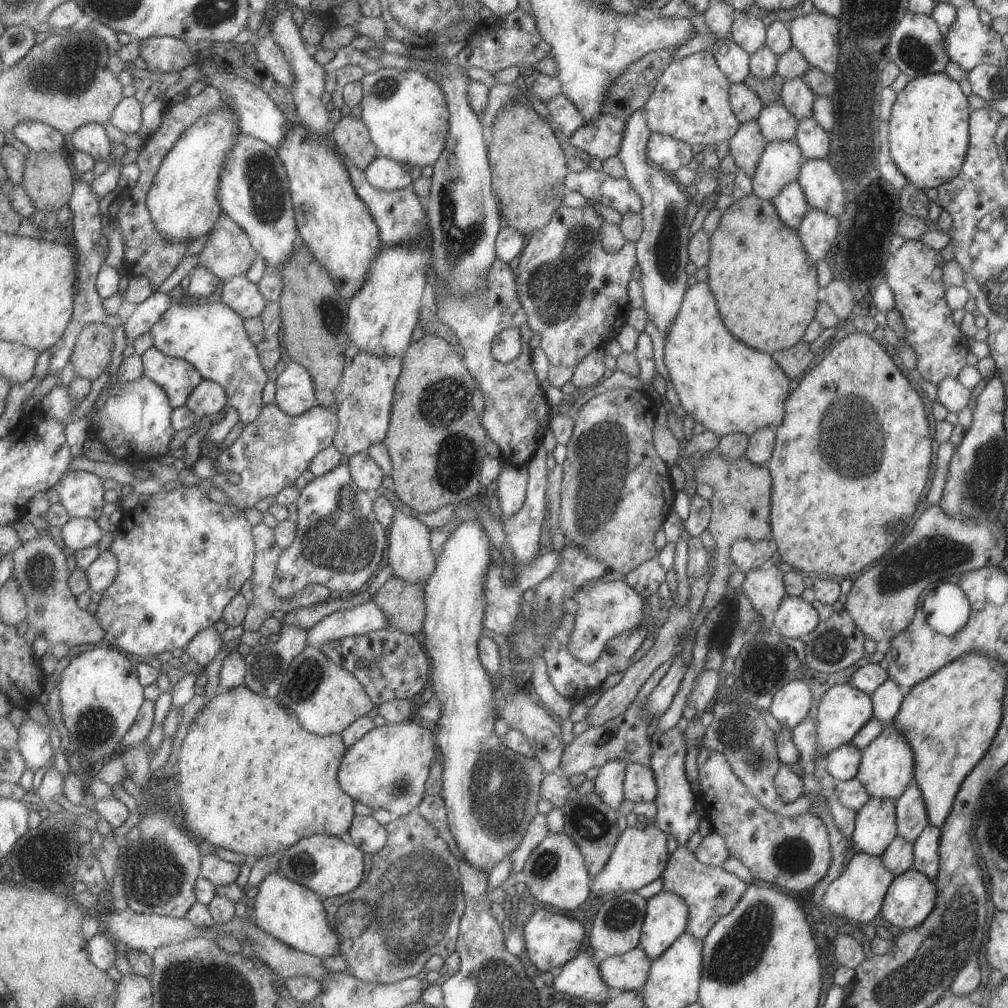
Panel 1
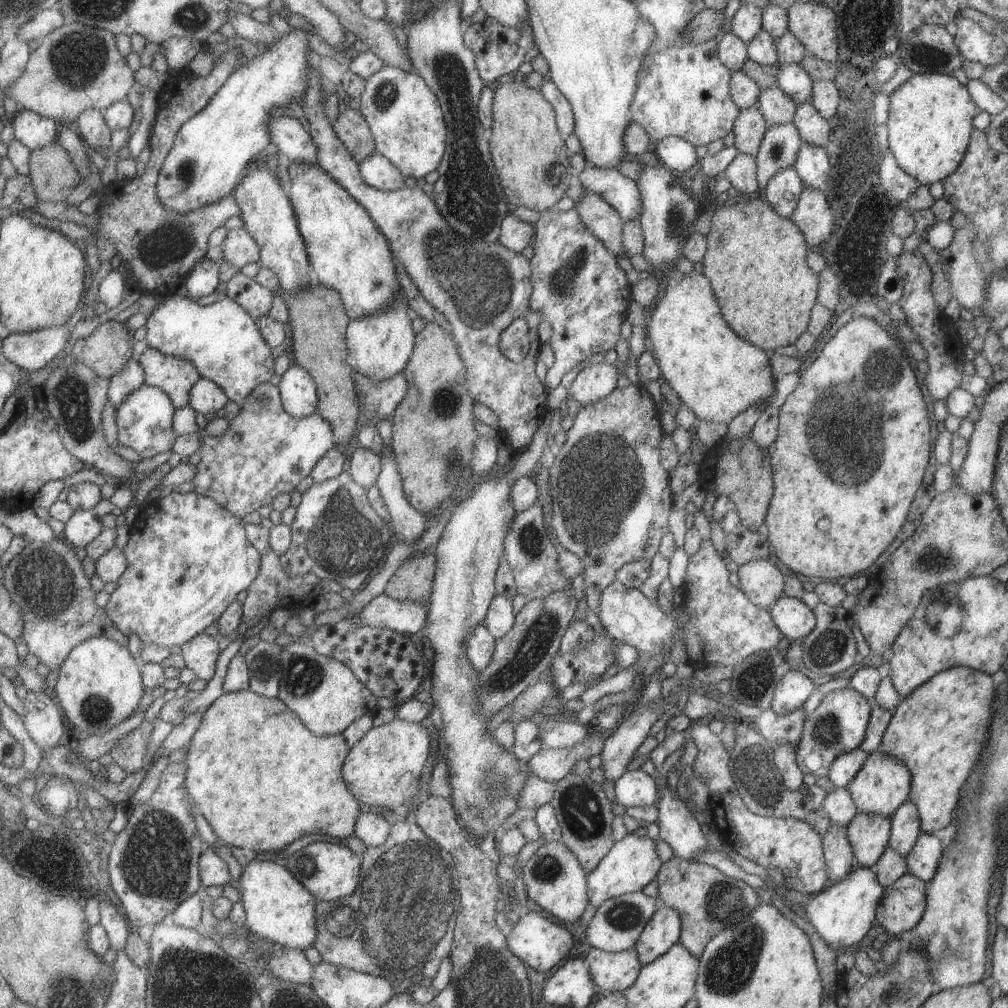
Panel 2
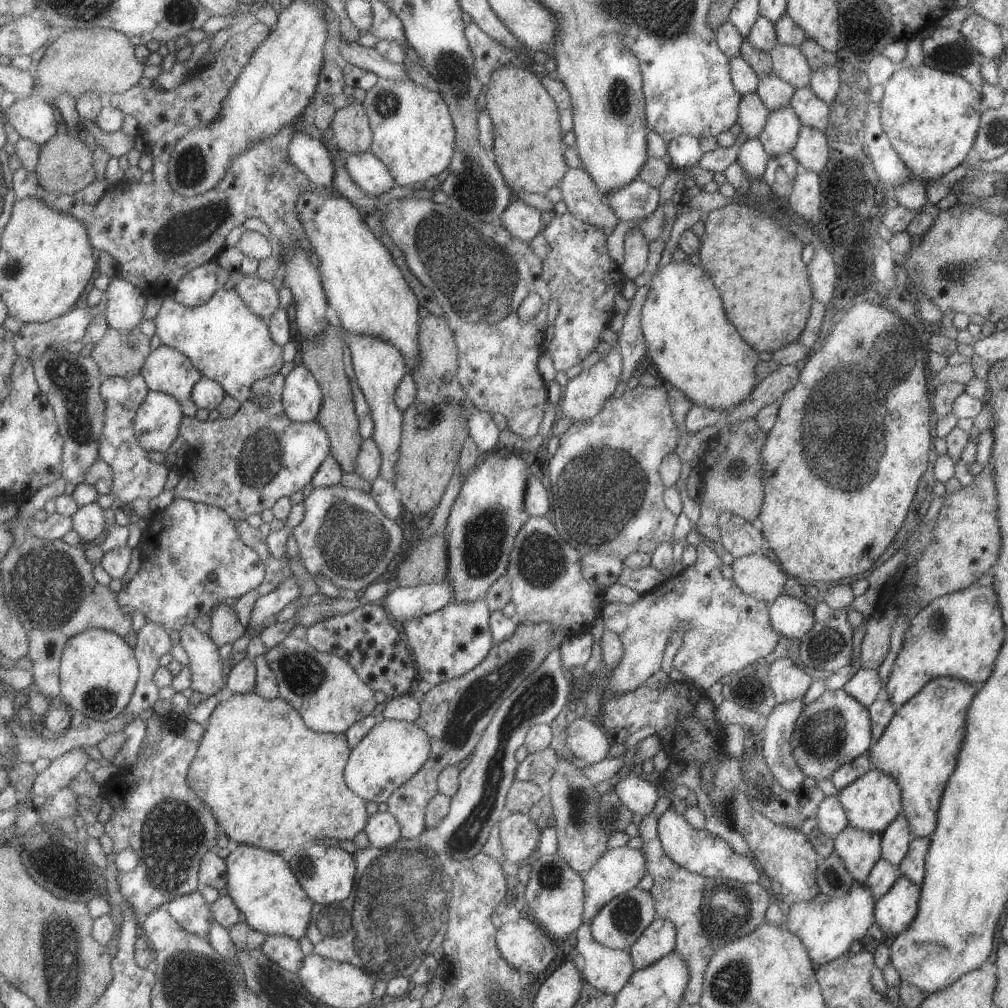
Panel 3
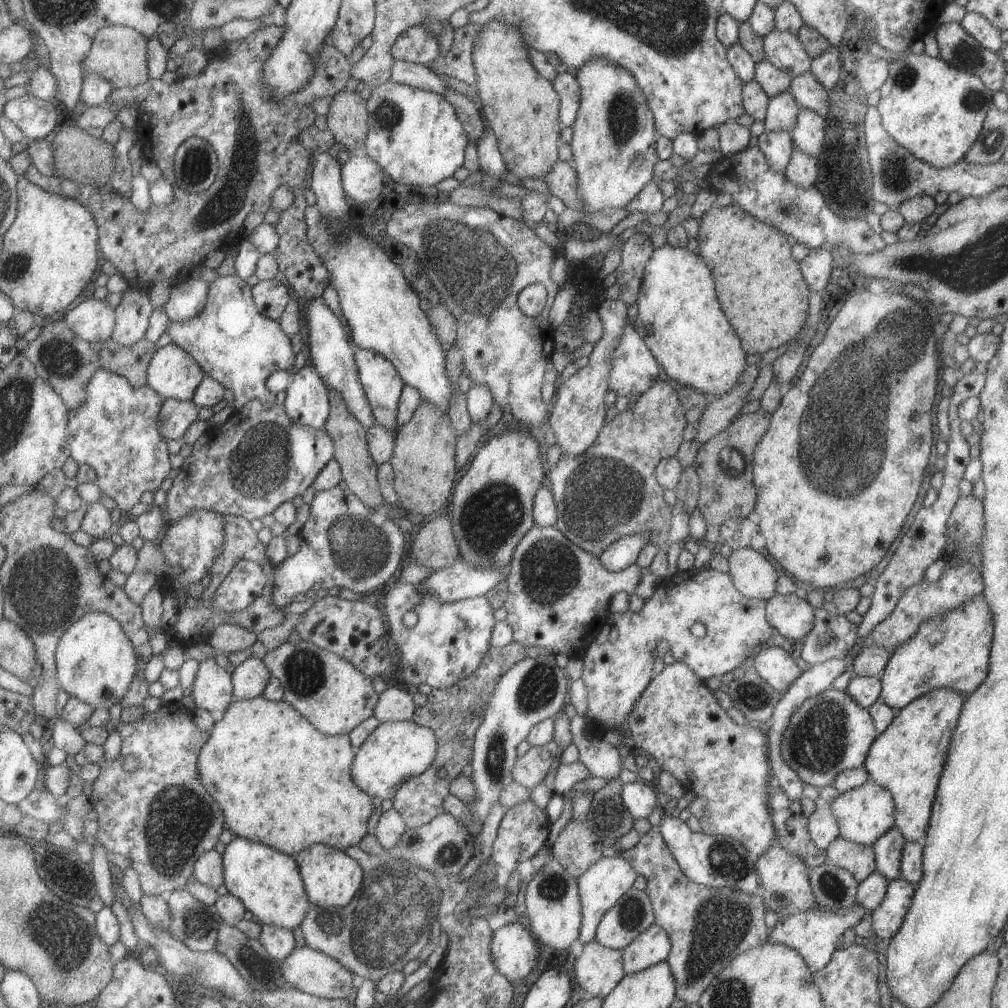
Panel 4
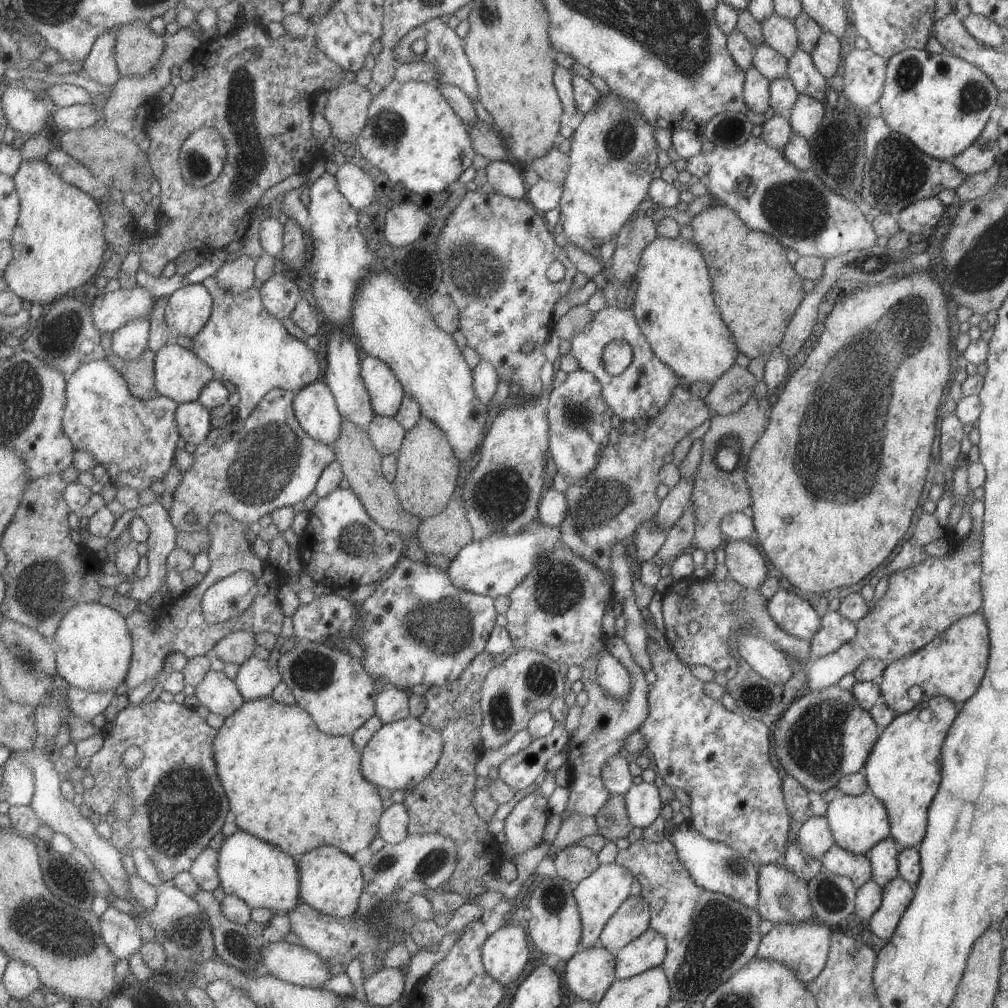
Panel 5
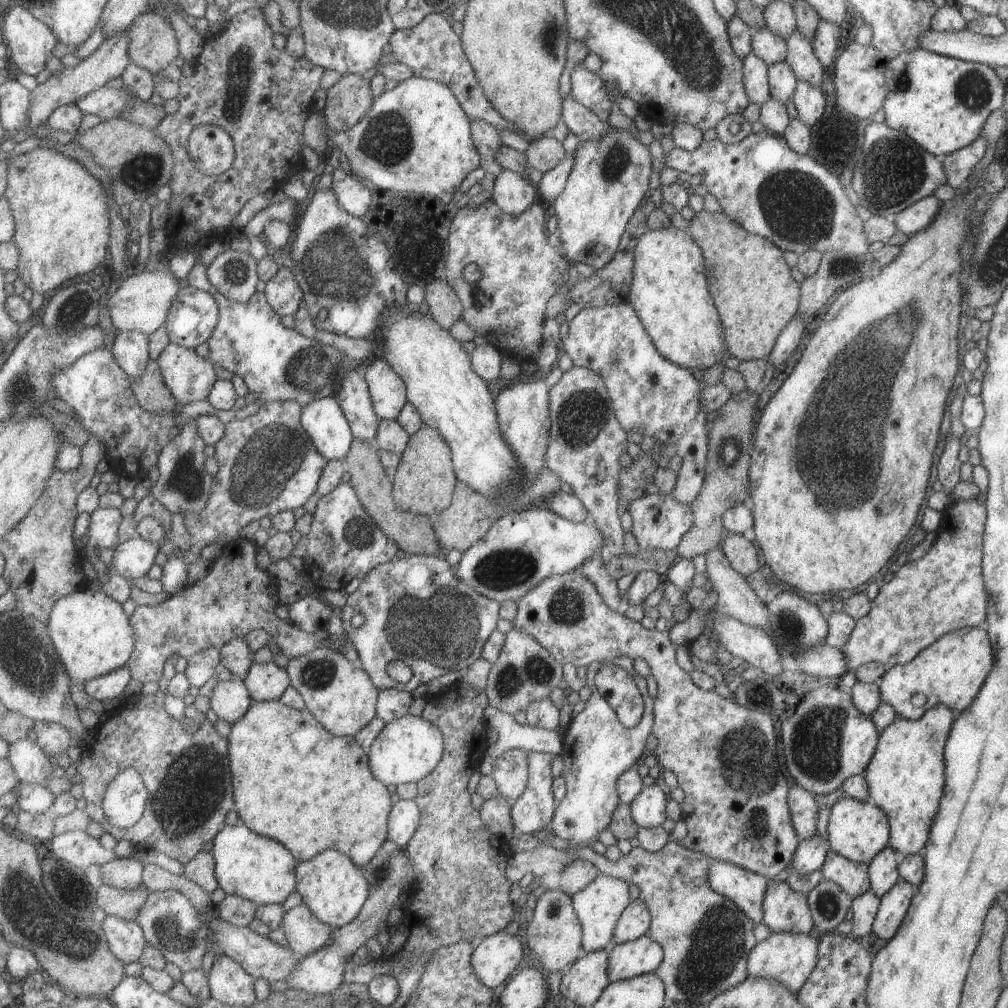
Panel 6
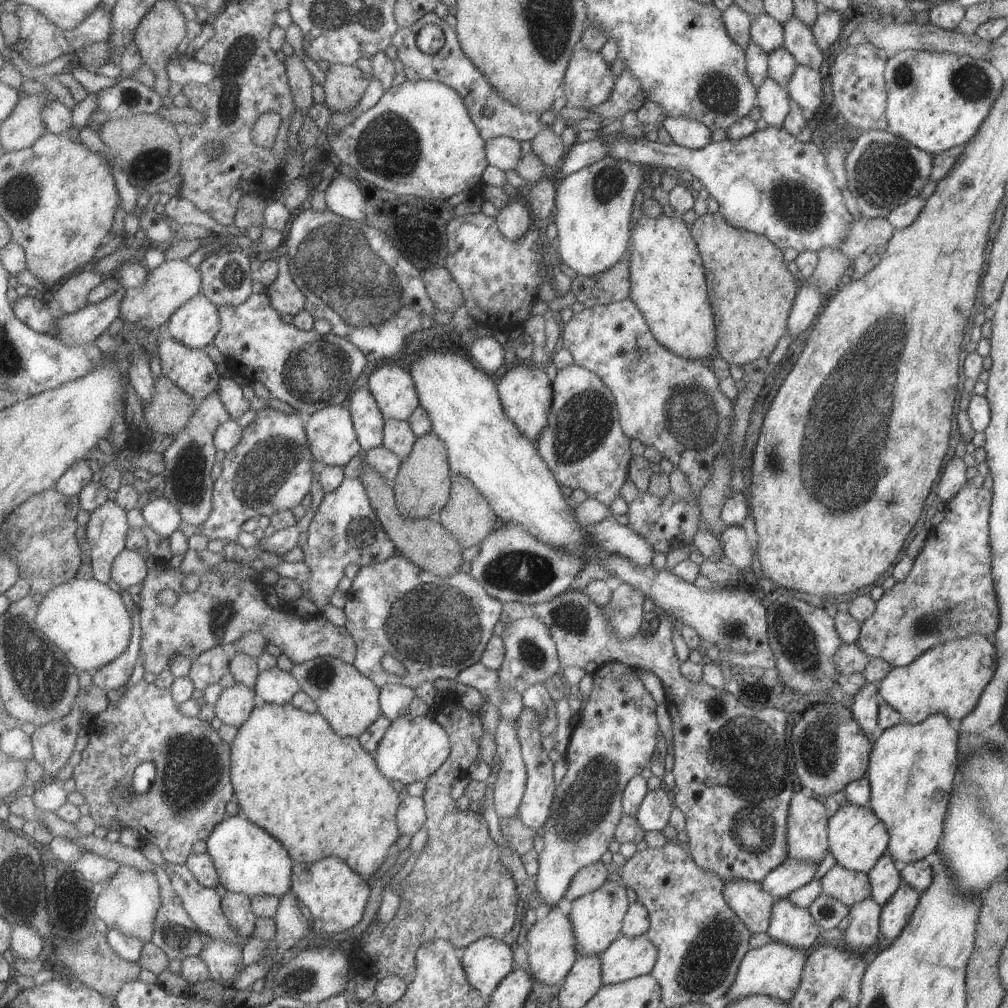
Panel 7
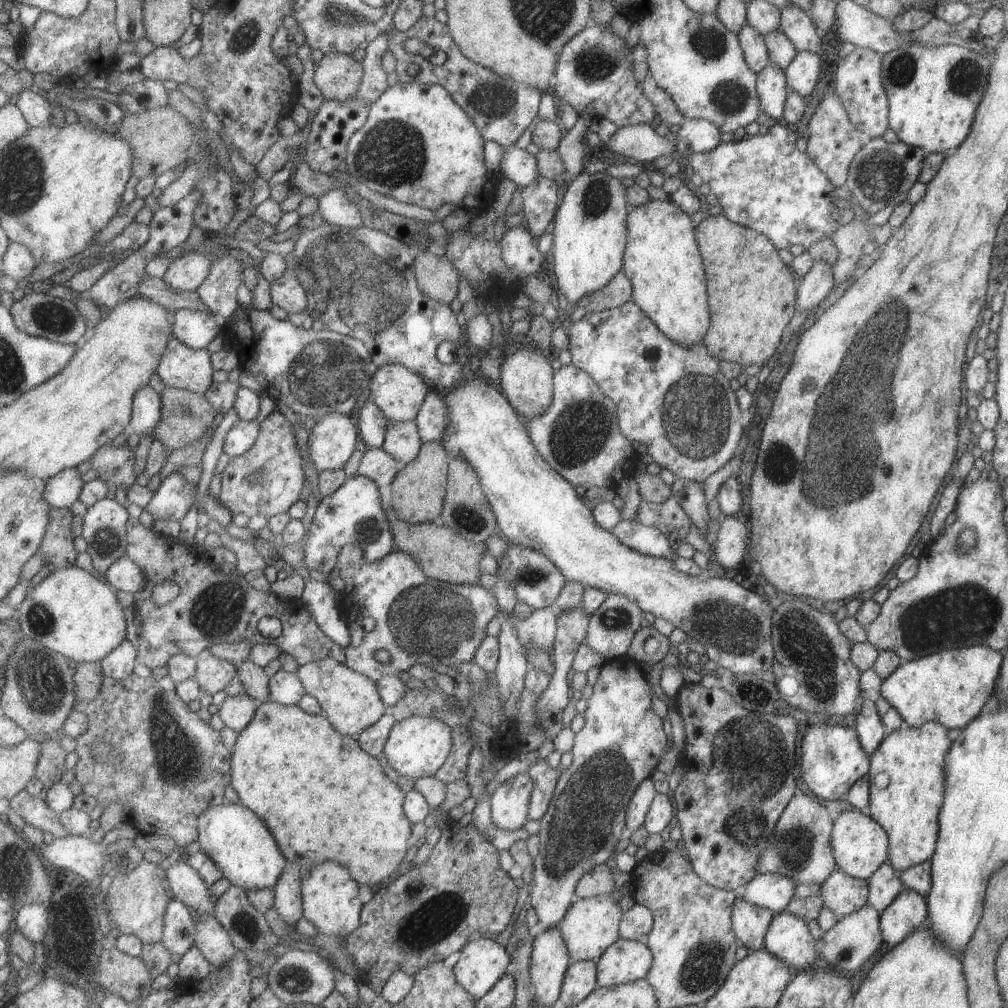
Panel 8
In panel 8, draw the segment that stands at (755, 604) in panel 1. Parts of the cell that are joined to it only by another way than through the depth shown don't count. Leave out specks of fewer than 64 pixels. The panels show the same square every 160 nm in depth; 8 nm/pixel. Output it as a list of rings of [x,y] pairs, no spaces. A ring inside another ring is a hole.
[[[738,516],[723,517],[719,523],[717,538],[711,546],[716,566],[721,564],[733,568],[741,562],[748,544],[748,531],[747,522]]]

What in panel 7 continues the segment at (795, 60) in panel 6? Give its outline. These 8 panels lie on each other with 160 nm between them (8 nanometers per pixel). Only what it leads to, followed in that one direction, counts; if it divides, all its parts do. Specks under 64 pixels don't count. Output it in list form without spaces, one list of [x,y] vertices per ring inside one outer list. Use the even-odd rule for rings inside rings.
[[[791,17],[782,24],[784,48],[793,56],[797,65],[818,72],[823,53],[815,44],[812,32],[798,18]]]

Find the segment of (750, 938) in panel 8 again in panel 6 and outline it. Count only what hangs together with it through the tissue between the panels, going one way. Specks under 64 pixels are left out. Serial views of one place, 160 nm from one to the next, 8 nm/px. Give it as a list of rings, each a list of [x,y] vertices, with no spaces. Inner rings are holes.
[[[711,858],[706,877],[711,890],[731,900],[755,926],[761,922],[766,879],[736,864]]]

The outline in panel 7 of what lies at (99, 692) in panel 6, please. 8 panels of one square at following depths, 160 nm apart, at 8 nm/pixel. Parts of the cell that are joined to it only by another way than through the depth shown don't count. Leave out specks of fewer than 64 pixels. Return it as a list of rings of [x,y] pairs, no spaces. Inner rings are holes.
[[[136,606],[130,612],[131,620],[133,620],[133,636],[131,636],[130,647],[114,663],[91,674],[94,684],[103,690],[117,690],[117,688],[125,686],[131,680],[135,666],[140,663],[142,628],[140,627],[139,608]]]

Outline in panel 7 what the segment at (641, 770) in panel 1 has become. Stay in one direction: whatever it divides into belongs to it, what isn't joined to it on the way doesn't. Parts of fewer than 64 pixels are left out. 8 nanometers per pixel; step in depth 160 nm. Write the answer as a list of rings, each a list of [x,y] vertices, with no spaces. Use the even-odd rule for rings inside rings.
[[[658,787],[647,791],[634,817],[645,831],[661,831],[668,823],[671,809],[671,800],[667,792]]]

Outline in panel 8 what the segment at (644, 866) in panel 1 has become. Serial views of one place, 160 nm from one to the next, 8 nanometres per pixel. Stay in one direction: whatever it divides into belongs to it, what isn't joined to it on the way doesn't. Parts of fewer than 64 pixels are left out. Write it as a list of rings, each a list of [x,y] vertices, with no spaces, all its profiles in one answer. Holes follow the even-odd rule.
[[[617,894],[576,898],[557,924],[571,962],[597,960],[603,951],[618,939],[618,926],[623,910]]]

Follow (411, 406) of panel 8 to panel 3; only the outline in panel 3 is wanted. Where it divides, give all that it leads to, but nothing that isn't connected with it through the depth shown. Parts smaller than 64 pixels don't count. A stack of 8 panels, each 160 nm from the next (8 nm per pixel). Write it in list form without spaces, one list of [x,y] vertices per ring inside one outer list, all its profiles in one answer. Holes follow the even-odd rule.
[[[349,334],[348,346],[352,352],[352,363],[356,379],[361,386],[367,401],[369,402],[375,422],[375,435],[372,437],[379,450],[383,452],[383,464],[380,476],[385,476],[385,480],[397,481],[397,466],[401,457],[402,436],[404,428],[404,413],[398,408],[395,396],[399,384],[408,374],[407,360],[401,354],[401,349],[393,346],[391,342],[377,338],[377,336],[359,336],[359,334]]]

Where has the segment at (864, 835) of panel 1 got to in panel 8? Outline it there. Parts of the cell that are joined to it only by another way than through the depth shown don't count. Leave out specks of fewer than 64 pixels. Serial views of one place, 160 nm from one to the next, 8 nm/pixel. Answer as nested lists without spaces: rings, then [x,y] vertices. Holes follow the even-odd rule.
[[[833,869],[820,884],[822,901],[840,919],[867,903],[868,882]]]

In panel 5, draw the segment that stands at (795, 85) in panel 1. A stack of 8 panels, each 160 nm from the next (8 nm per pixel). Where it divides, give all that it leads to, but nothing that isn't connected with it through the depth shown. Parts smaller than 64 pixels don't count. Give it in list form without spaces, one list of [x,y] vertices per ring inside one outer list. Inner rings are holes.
[[[773,13],[761,23],[763,44],[784,56],[787,60],[798,49],[798,38],[794,23]]]

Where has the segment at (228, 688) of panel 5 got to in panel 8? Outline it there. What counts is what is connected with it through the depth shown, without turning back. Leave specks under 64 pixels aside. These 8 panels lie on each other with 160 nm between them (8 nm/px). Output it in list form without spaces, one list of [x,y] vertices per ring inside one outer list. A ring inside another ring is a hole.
[[[242,690],[238,695],[226,697],[219,705],[219,716],[222,722],[240,733],[253,722],[256,710],[255,699]]]

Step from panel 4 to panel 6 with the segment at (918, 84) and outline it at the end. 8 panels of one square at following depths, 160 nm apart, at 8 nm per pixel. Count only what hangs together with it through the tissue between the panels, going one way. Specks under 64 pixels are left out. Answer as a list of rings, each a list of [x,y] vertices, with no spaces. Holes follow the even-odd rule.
[[[921,47],[887,60],[884,79],[884,121],[938,158],[973,142],[981,134],[987,116],[995,108],[1002,108],[1007,90],[992,67],[938,55]]]

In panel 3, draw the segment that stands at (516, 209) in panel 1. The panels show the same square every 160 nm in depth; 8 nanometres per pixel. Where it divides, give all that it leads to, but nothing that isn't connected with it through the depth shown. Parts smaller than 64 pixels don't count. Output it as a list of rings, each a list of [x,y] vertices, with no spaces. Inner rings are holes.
[[[509,64],[495,68],[483,88],[482,105],[492,123],[495,164],[513,194],[527,192],[543,196],[551,187],[557,187],[568,168],[561,150],[563,133],[555,102],[543,88],[539,75],[525,66]]]

